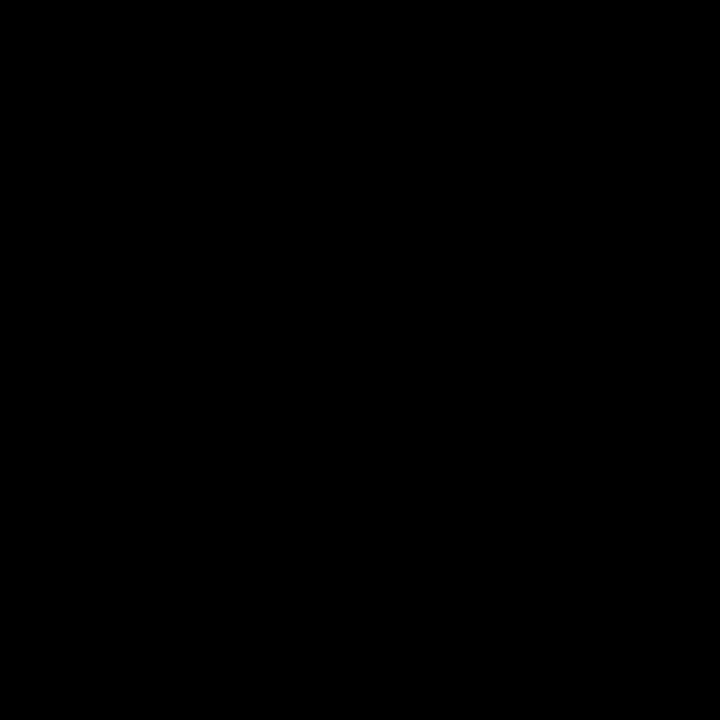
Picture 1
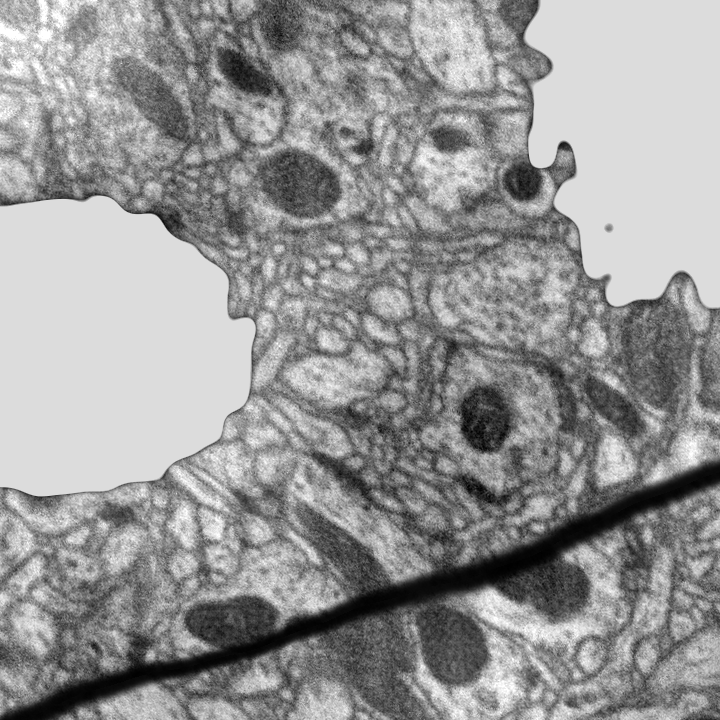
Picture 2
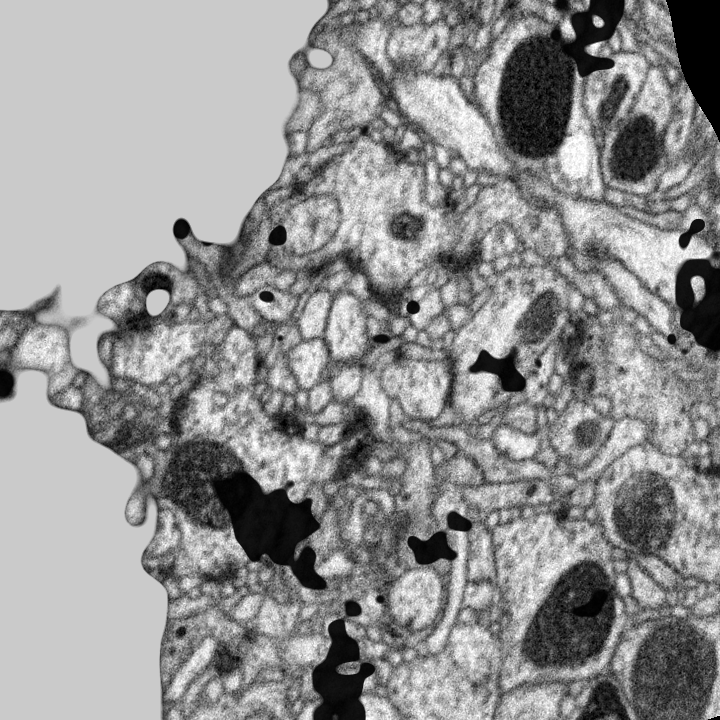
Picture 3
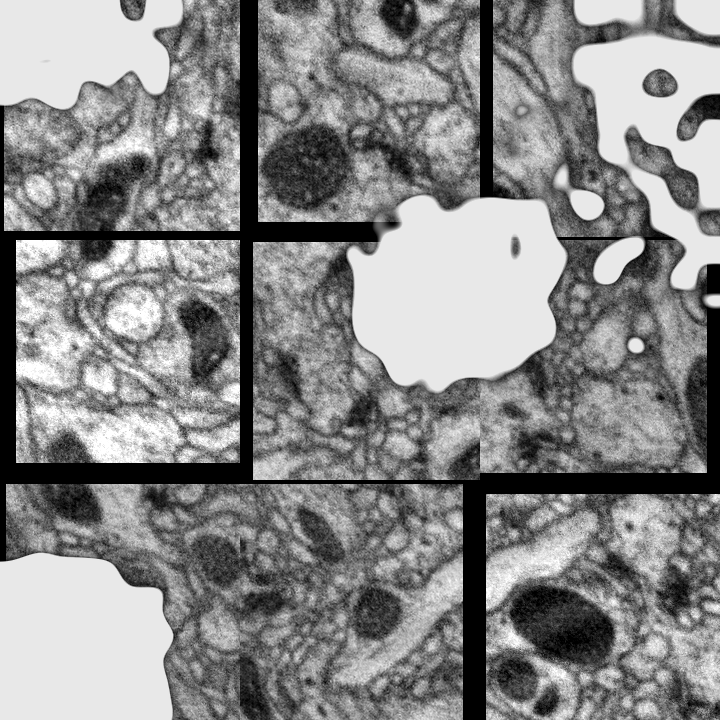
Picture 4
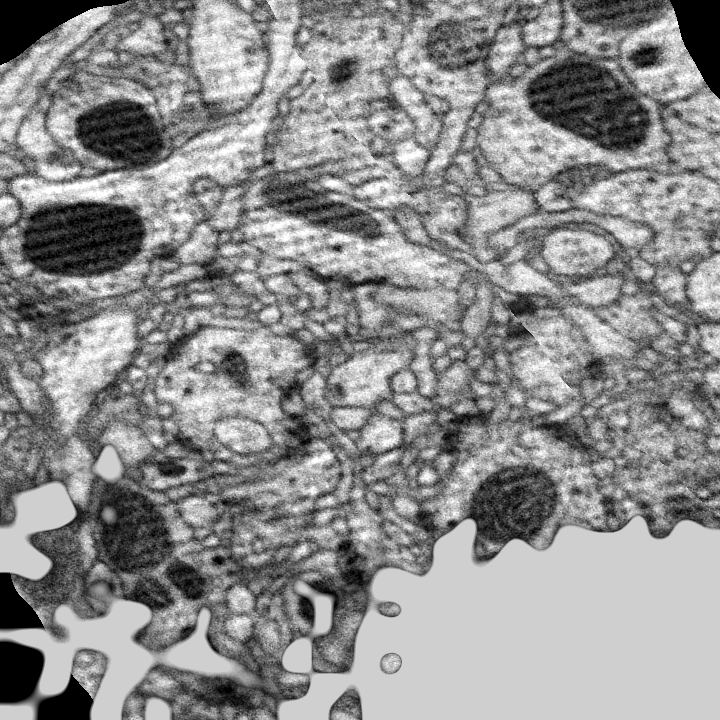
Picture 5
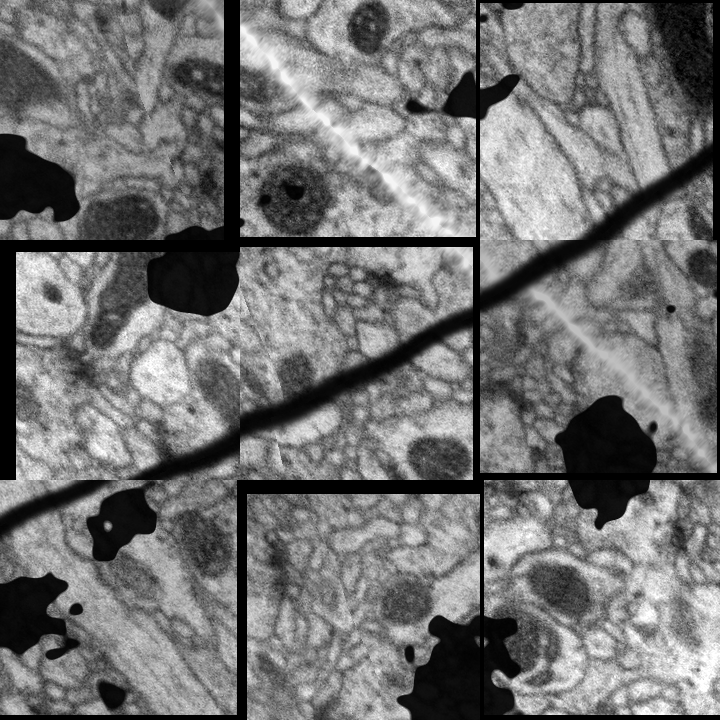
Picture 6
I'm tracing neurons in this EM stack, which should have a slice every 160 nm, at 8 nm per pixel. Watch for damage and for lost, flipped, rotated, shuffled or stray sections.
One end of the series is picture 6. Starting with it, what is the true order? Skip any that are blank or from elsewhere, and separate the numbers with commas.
6, 4, 3, 5, 2

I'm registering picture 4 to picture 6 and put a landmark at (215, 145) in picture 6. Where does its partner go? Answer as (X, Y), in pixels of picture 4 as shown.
(227, 131)

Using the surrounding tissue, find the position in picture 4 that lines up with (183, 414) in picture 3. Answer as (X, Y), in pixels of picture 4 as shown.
(384, 157)

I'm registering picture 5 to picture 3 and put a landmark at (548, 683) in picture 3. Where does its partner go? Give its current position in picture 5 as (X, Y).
(640, 113)

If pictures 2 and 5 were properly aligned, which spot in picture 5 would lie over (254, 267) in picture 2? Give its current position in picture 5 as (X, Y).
(512, 408)

